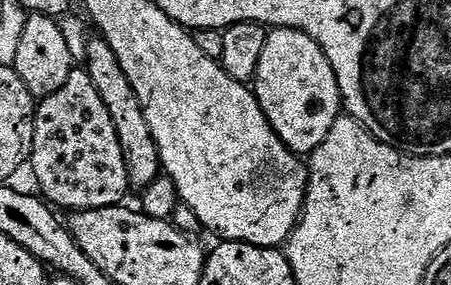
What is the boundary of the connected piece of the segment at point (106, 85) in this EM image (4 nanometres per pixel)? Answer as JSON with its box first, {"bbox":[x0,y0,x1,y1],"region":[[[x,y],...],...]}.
{"bbox":[85,38,161,189],"region":[[[103,38],[89,39],[85,70],[97,85],[101,93],[101,101],[105,101],[105,109],[109,109],[109,117],[113,117],[113,129],[117,129],[117,137],[121,141],[121,153],[125,157],[128,184],[136,189],[148,187],[161,175],[159,150],[153,141],[153,133],[149,133],[149,121],[145,121],[145,113],[137,93],[133,85],[129,85],[129,77],[125,69],[121,69],[121,61],[117,61],[117,53],[109,49],[109,45]]]}

